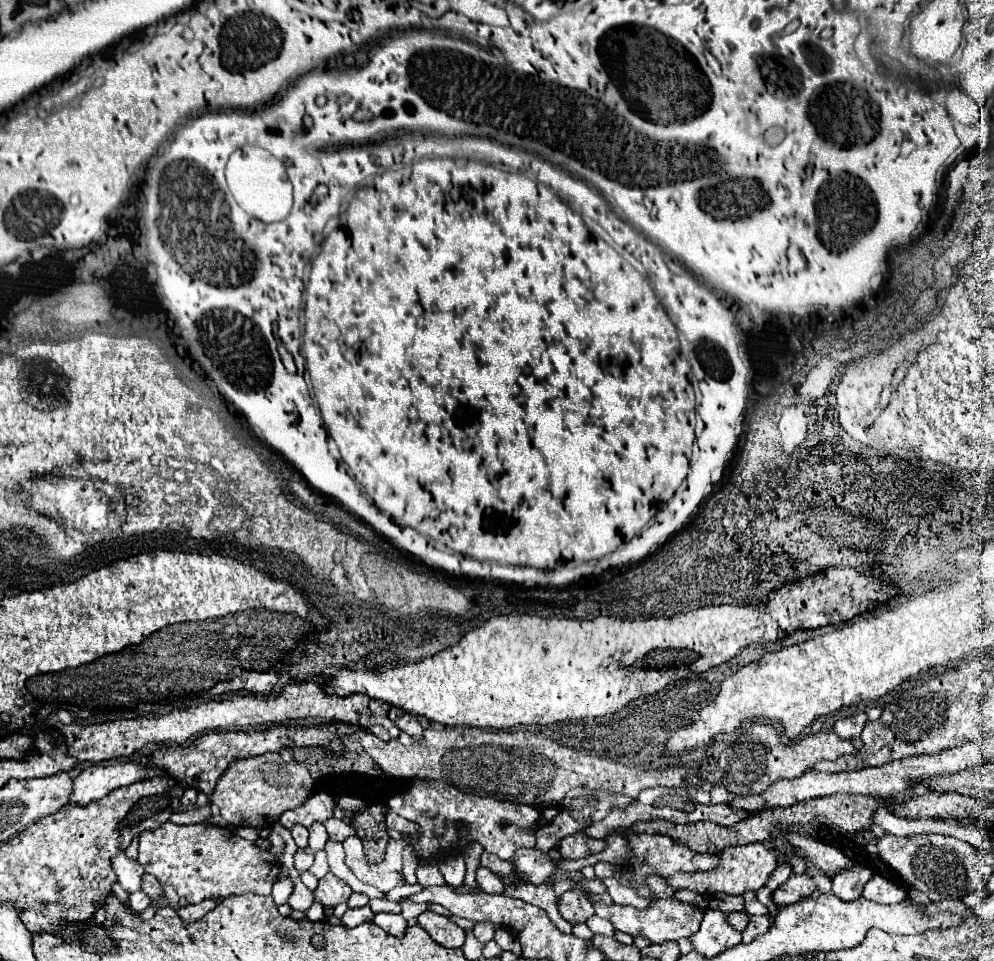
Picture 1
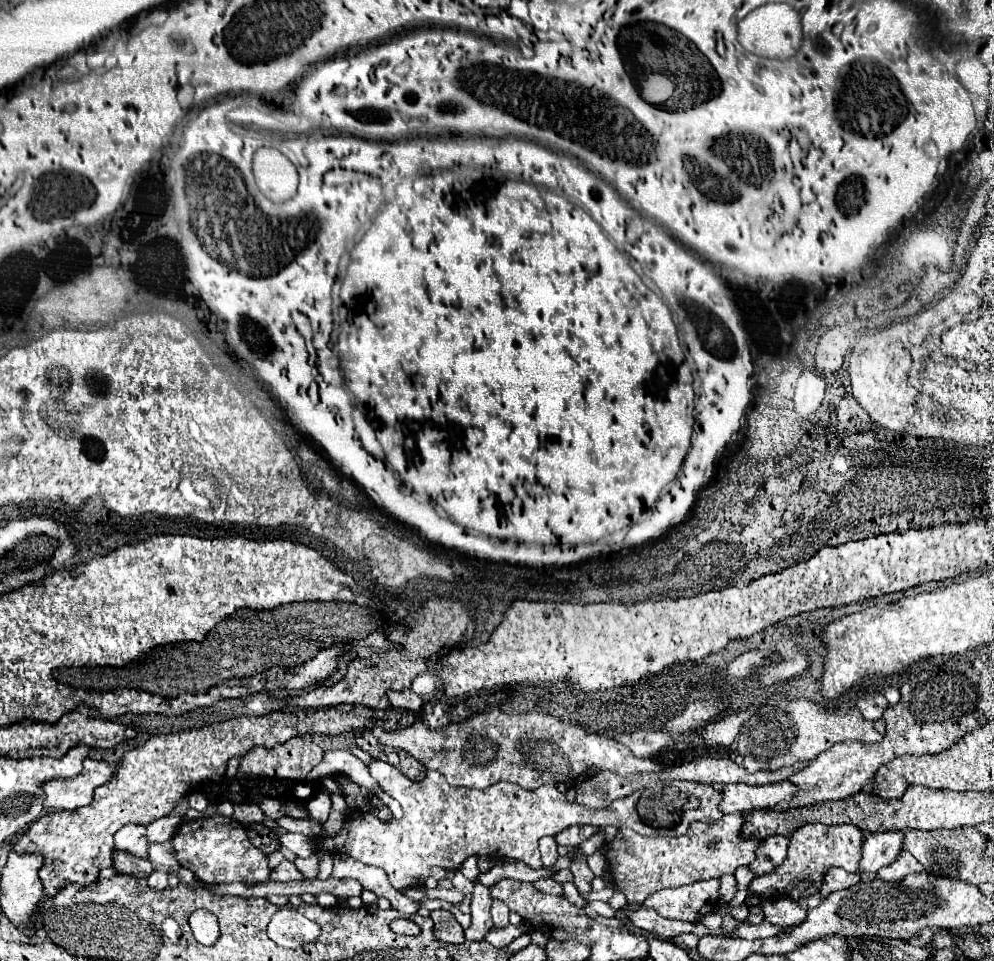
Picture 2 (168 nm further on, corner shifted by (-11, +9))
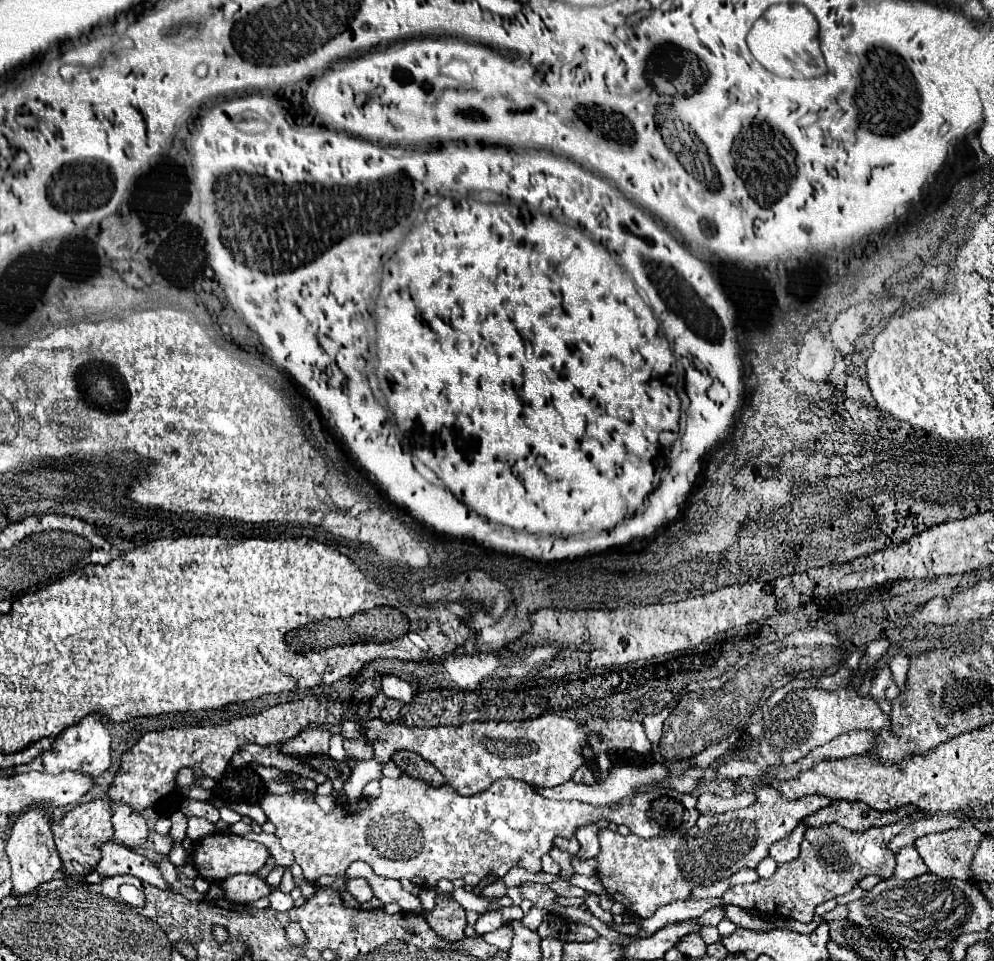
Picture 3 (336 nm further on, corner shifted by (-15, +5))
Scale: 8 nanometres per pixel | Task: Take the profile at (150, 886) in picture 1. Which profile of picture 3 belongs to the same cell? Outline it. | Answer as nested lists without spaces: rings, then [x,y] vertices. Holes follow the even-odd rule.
[[[105,842],[105,846],[101,848],[101,860],[95,870],[101,876],[131,874],[135,878],[141,878],[143,882],[149,882],[155,888],[171,890],[171,886],[167,886],[161,870],[151,860],[147,860],[145,856],[141,856],[117,842]]]

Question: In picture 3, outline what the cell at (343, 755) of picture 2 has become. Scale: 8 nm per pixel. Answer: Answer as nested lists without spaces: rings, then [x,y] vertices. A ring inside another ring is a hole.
[[[543,714],[523,722],[489,720],[437,728],[409,728],[405,724],[383,722],[381,718],[371,718],[367,722],[373,722],[373,758],[359,760],[351,770],[349,780],[343,784],[350,803],[361,800],[365,785],[383,776],[383,764],[399,750],[419,752],[419,756],[431,762],[447,778],[447,784],[451,784],[463,796],[477,794],[503,776],[525,780],[531,786],[551,788],[573,778],[575,770],[583,762],[581,750],[587,746],[585,738],[591,734],[585,724],[555,714]]]

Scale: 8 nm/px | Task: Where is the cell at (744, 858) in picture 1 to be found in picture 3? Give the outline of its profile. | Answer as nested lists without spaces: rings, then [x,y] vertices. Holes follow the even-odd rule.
[[[799,824],[787,838],[781,838],[779,842],[775,842],[771,846],[771,856],[775,858],[775,862],[781,864],[781,862],[789,862],[791,858],[799,856],[799,842],[801,842],[805,830],[807,830],[807,826]]]

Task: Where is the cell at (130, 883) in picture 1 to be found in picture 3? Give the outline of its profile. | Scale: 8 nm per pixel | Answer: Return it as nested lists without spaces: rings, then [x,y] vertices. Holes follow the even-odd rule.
[[[115,802],[111,806],[111,822],[115,830],[115,840],[123,846],[141,846],[147,838],[147,824],[145,820],[133,812],[129,806],[123,806],[123,802]]]

